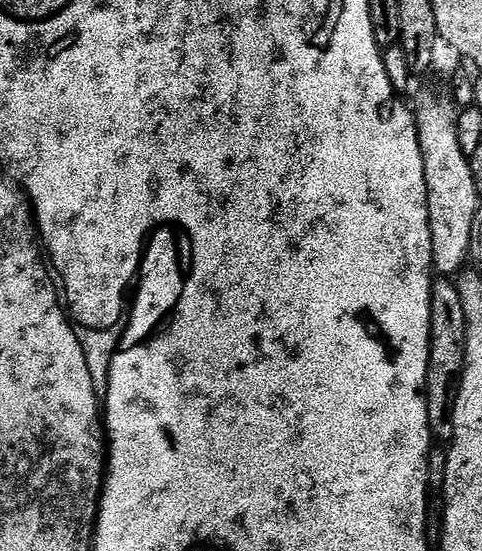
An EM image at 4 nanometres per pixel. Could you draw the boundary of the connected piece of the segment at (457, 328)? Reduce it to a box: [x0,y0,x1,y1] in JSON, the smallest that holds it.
[426,279,466,439]

